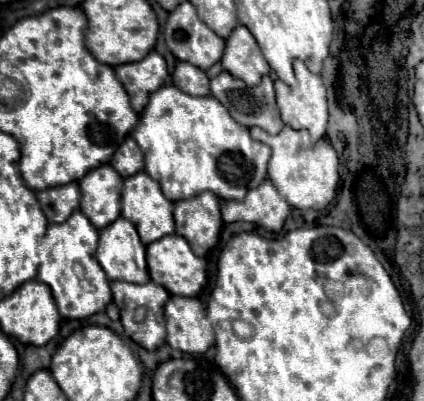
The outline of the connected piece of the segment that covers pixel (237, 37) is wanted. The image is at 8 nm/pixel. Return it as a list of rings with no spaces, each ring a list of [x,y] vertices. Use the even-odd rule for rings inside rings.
[[[238,24],[228,36],[222,66],[232,76],[242,78],[248,86],[256,86],[262,80],[262,76],[270,70],[256,44],[256,38],[244,24]]]

